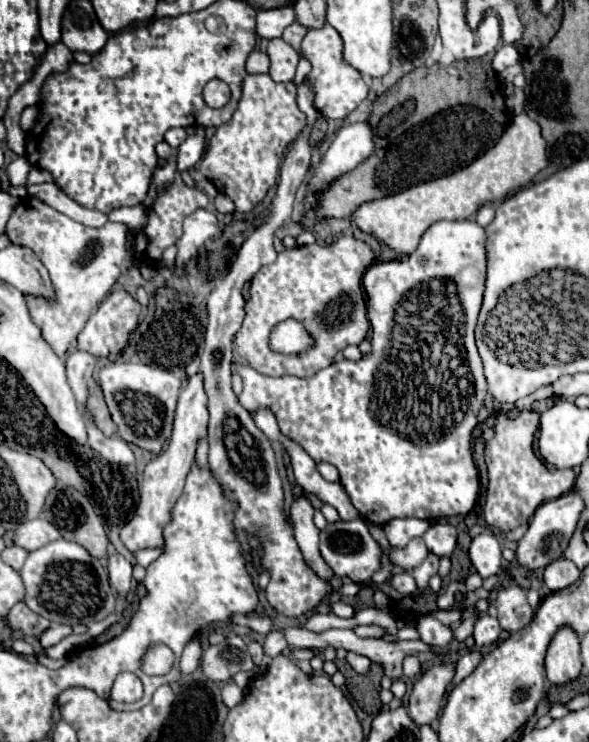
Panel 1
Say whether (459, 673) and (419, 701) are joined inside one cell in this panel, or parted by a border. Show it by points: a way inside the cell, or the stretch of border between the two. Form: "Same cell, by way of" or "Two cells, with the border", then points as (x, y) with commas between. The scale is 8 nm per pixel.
Two cells, with the border (443, 702), (443, 696), (447, 691), (447, 686), (452, 682), (454, 676), (454, 663)

